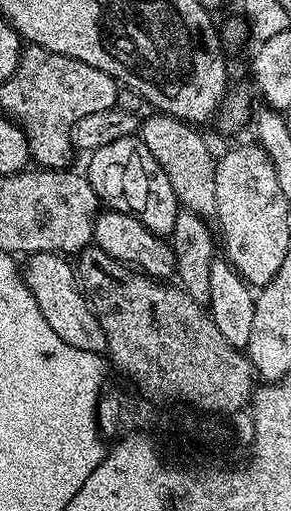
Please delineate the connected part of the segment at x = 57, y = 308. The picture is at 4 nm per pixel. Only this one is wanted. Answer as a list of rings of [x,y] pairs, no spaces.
[[[34,252],[28,259],[23,276],[49,327],[71,348],[102,352],[106,348],[104,331],[99,328],[99,321],[82,289],[76,268],[56,252]]]

